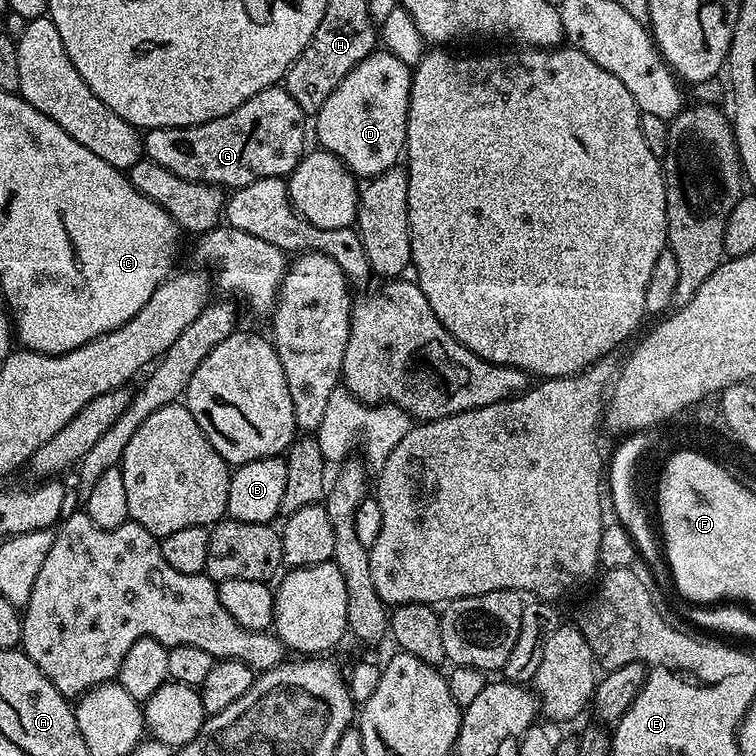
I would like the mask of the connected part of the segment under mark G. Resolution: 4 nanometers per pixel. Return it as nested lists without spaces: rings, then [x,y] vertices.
[[[283,86],[267,88],[222,118],[185,128],[150,128],[143,133],[144,156],[183,180],[235,190],[258,178],[287,178],[305,155],[306,113]]]

